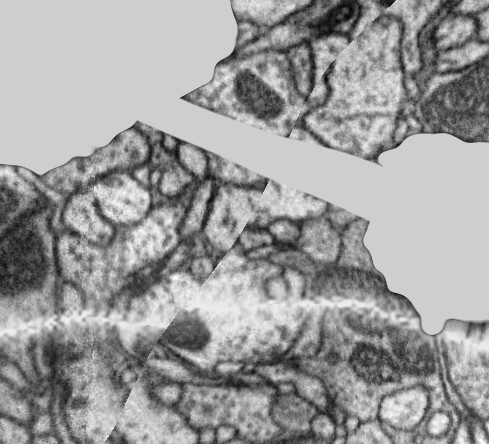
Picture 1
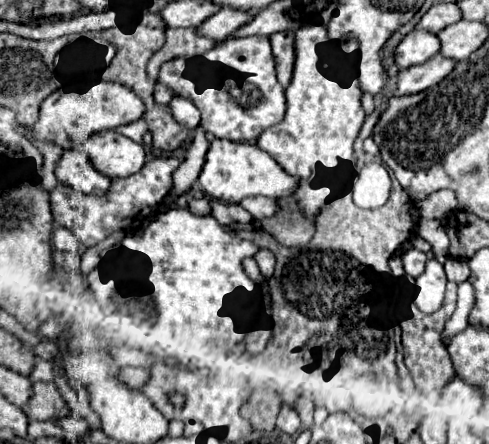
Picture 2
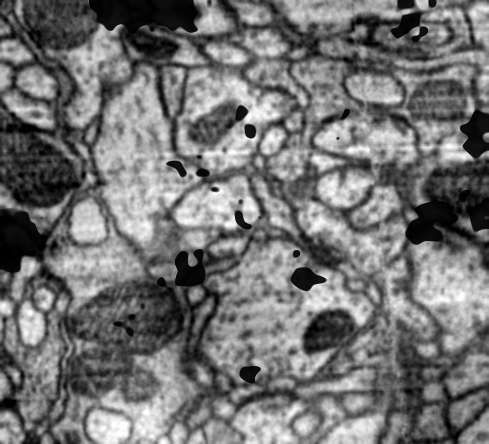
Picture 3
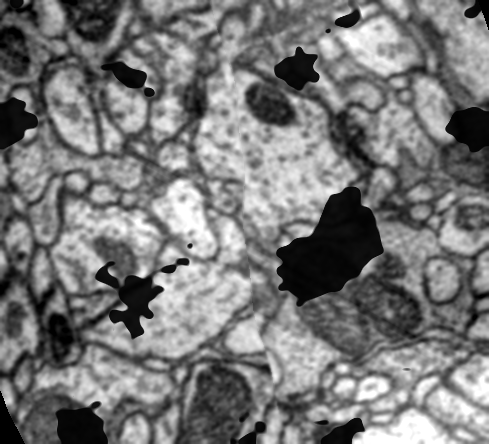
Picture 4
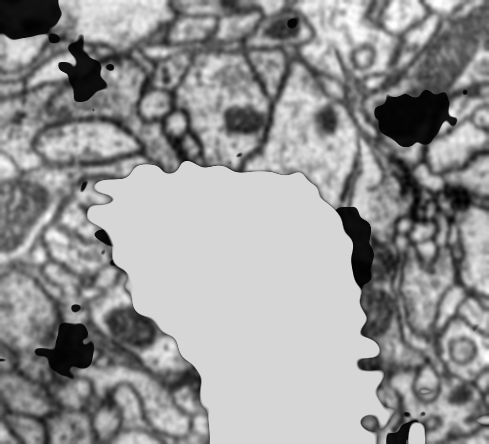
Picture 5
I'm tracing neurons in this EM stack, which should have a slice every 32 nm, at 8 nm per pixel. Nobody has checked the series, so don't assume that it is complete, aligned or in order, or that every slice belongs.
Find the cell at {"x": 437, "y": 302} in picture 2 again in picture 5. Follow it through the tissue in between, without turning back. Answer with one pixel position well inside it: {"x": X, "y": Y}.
{"x": 427, "y": 251}

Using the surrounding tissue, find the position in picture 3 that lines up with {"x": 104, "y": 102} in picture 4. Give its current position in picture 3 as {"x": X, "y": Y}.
{"x": 357, "y": 170}

